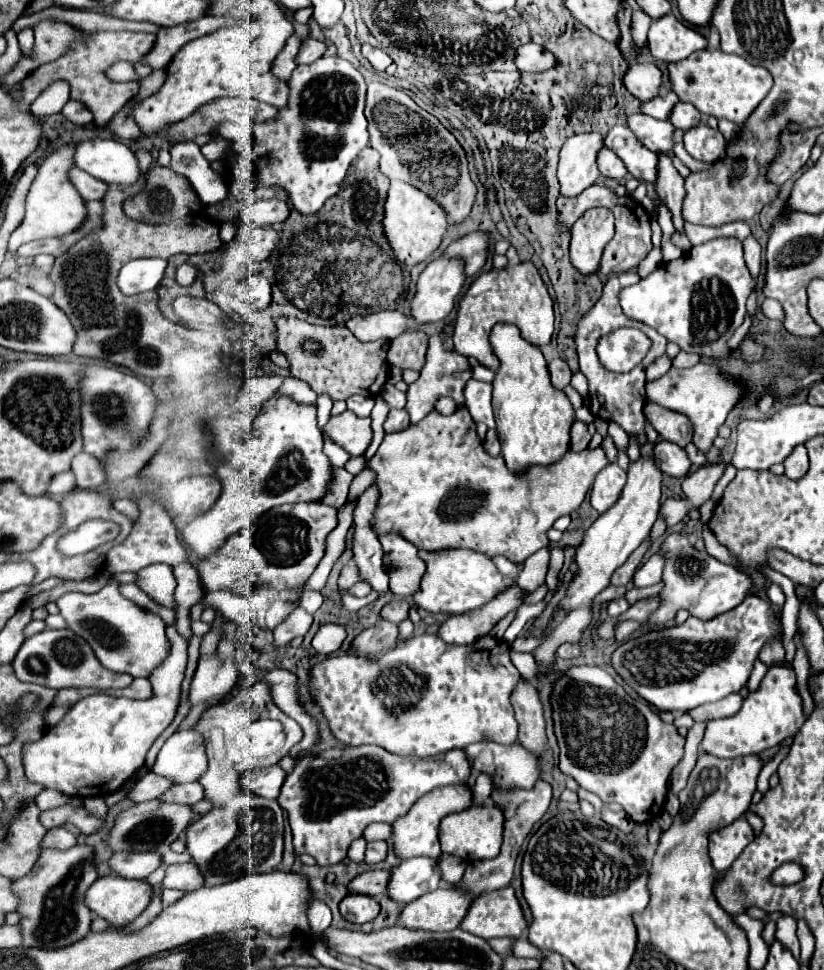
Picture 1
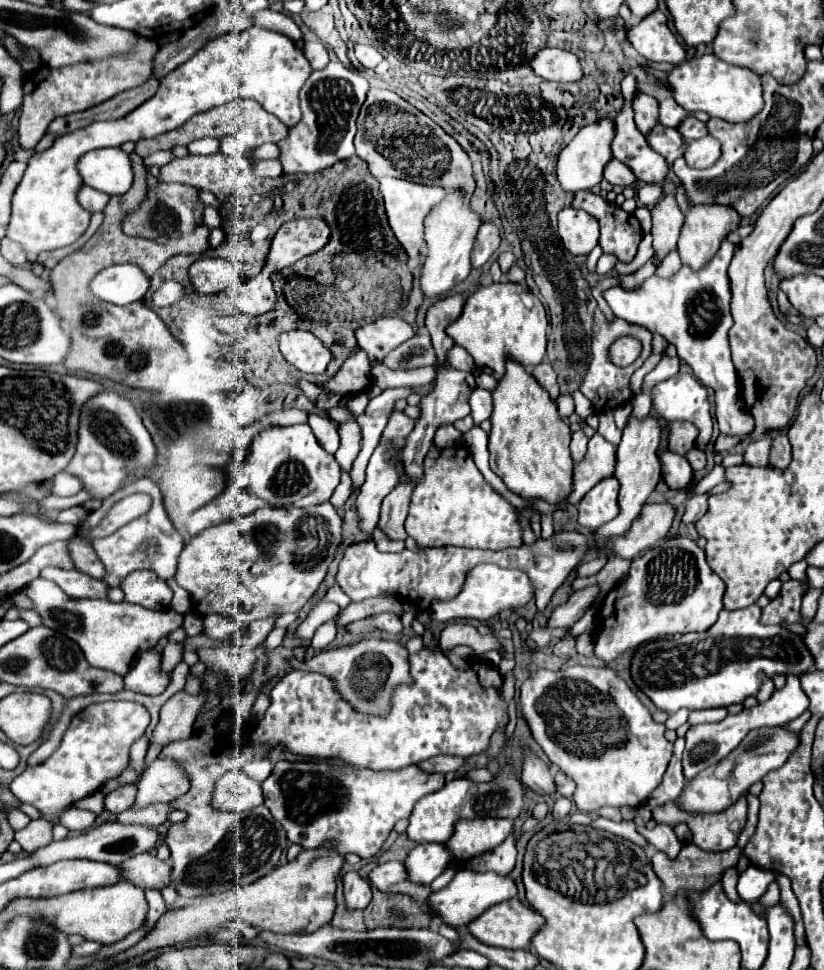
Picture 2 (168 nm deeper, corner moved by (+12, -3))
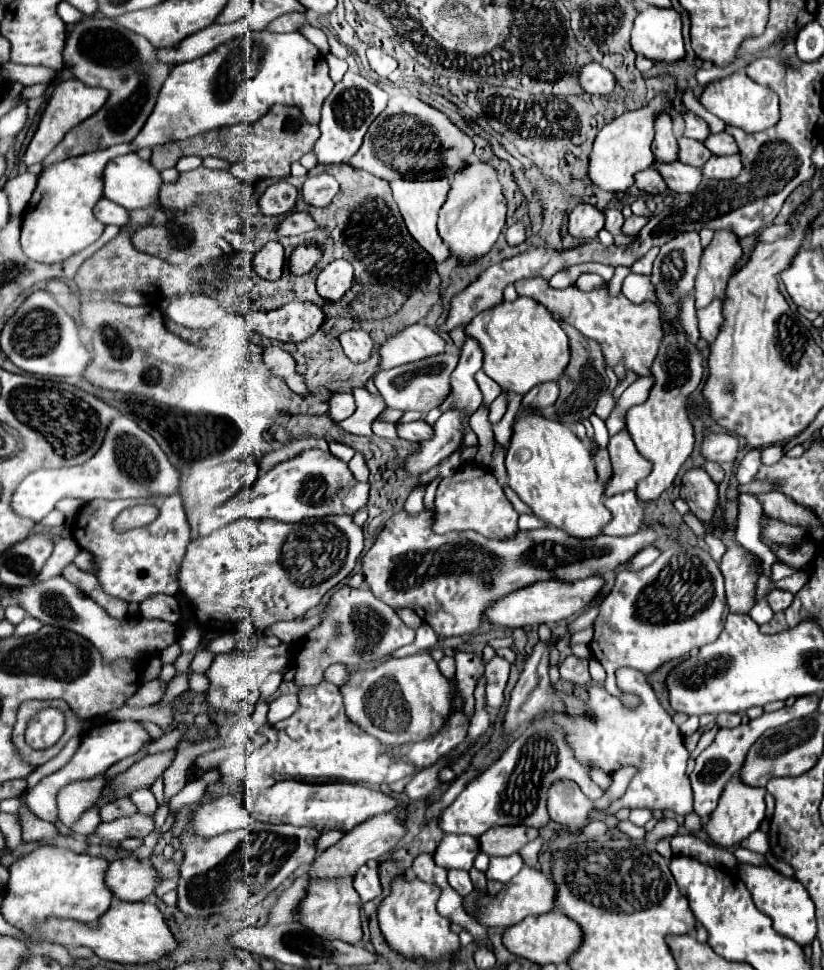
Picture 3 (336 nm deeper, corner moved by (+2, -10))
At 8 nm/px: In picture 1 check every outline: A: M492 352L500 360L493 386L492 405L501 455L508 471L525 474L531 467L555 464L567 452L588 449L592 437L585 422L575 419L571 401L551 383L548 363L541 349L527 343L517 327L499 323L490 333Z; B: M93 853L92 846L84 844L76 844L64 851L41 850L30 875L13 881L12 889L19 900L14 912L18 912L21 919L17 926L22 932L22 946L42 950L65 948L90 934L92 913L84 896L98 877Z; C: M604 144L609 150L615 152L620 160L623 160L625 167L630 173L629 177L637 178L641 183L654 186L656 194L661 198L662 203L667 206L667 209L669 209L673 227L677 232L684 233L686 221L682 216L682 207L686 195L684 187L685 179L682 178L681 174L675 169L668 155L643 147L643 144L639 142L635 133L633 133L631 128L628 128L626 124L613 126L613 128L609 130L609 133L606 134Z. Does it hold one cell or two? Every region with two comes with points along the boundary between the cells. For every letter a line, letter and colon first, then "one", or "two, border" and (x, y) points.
A: two, border (576, 419), (569, 430), (570, 450)
B: one
C: two, border (658, 152), (657, 175), (653, 185)

